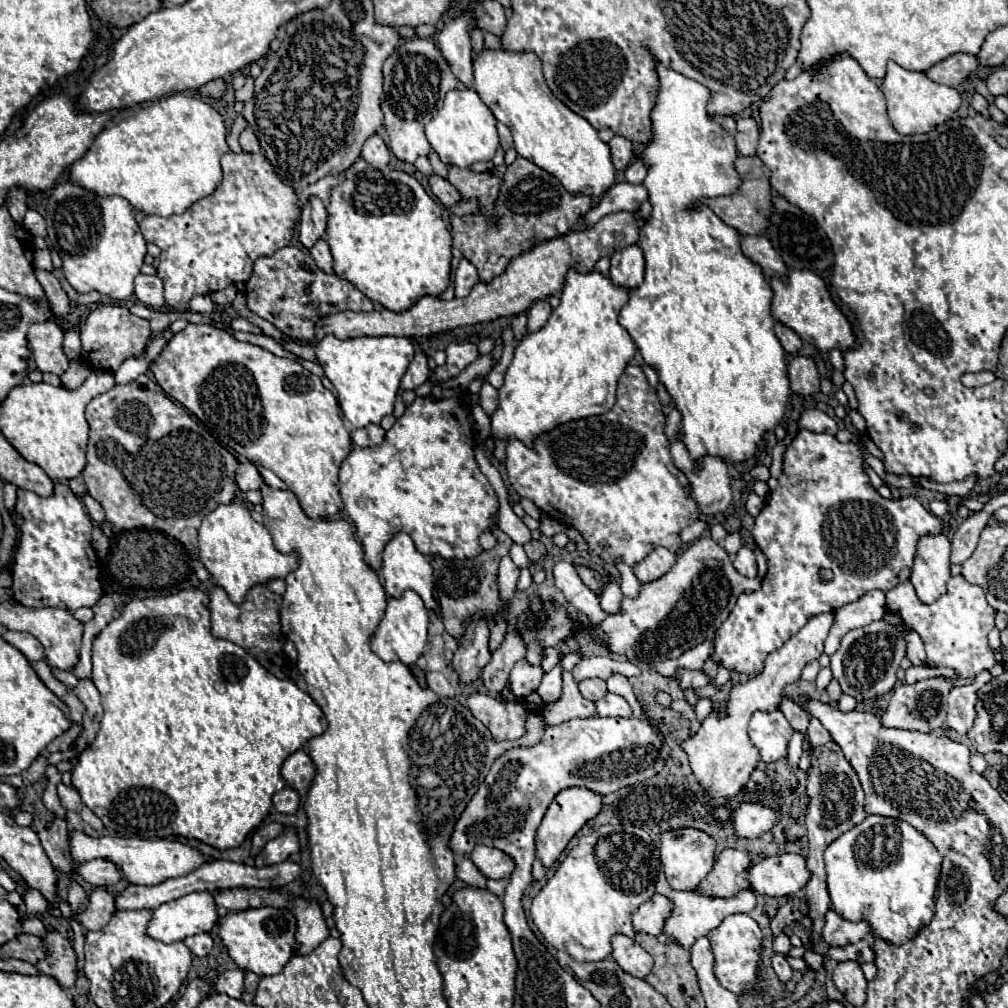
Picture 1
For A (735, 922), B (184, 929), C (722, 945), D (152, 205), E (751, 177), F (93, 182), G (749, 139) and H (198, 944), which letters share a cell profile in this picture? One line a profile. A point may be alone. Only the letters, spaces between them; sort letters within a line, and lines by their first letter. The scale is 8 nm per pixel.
A C
B
D F
E
G
H

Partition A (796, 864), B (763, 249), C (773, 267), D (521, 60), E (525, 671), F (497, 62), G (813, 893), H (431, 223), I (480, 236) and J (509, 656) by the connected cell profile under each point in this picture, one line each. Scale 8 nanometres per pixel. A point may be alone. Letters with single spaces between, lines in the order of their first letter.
A
B C
D F
E
G
H
I
J

